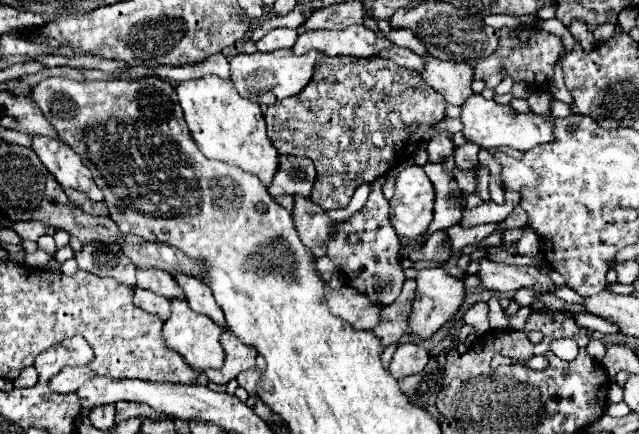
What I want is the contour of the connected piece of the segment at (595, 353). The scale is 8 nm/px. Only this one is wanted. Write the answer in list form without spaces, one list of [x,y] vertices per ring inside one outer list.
[[[591,339],[587,348],[588,354],[596,361],[601,362],[605,355],[605,347],[598,339]]]

